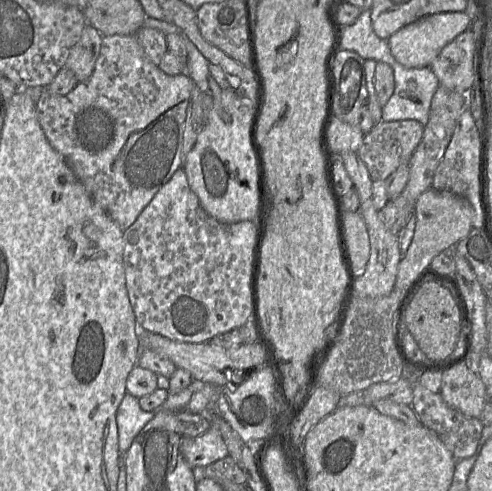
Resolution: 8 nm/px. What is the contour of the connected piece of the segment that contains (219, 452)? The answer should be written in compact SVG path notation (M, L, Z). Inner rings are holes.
M212 425L200 436L181 437L179 450L191 469L206 467L229 454L218 429Z

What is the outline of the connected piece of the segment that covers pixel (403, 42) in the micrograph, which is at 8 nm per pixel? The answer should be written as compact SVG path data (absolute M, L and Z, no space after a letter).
M440 12L426 15L404 26L387 41L393 57L406 68L430 66L442 49L459 34L466 31L470 24L469 16L464 12Z

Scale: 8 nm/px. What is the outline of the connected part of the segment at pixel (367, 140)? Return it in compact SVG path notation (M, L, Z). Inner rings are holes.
M417 120L381 121L364 136L358 154L365 163L372 181L386 180L401 164L409 163L420 143L424 125Z

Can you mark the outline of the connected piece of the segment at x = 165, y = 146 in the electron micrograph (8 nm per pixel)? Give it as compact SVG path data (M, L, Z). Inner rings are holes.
M110 35L103 36L101 49L96 60L91 76L79 82L68 94L64 96L52 95L44 90L36 104L36 116L43 133L50 146L61 155L77 179L84 186L94 203L102 209L122 231L129 228L138 218L143 209L151 202L159 189L170 180L172 175L183 168L184 157L182 154L183 134L187 118L187 108L191 98L193 80L186 74L169 76L162 72L145 54L143 47L135 35Z

